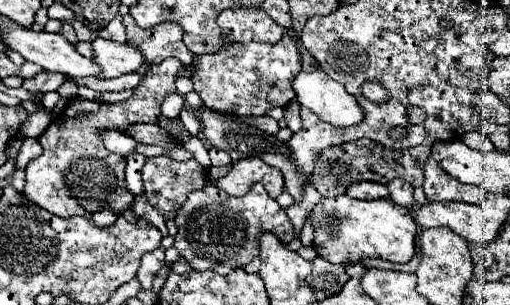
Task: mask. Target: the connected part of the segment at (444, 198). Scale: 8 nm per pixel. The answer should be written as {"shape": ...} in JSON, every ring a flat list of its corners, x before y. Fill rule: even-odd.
{"shape":[[431,156,425,164,425,182,423,182,423,190,425,190,425,198,429,202,449,202,449,200,457,200,457,202,467,202,467,204,477,204,481,202,481,196,485,194,485,190,481,190,479,186,473,184,463,184,457,178,449,176,439,164,437,160]]}

